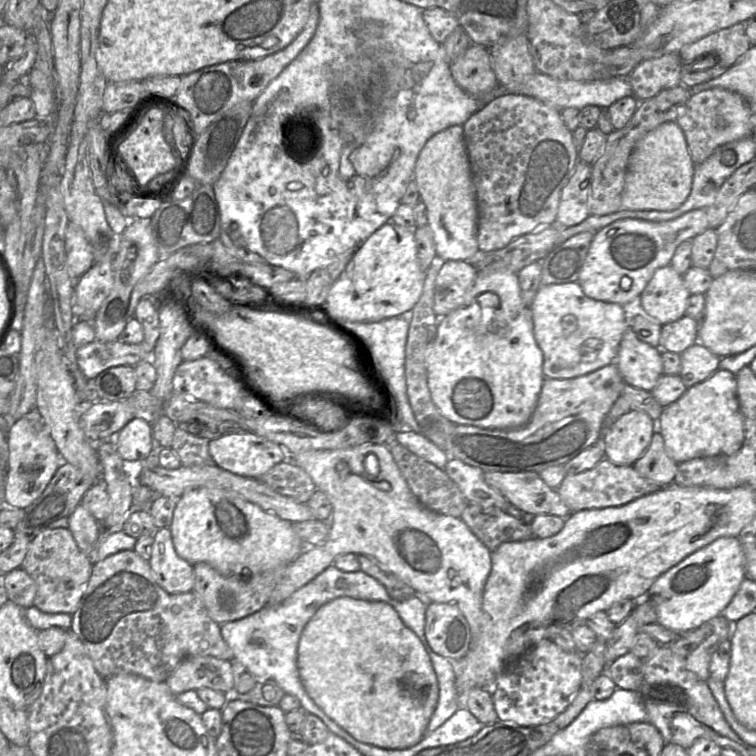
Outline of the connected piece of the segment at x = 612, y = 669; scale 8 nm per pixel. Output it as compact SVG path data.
M631 651L610 662L605 670L617 688L637 691L642 682L643 659Z

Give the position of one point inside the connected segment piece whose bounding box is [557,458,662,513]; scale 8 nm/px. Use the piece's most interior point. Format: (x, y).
(606, 485)

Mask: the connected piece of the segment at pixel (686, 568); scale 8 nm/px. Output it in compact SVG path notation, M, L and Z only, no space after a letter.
M720 537L659 576L645 600L652 603L664 627L685 634L721 615L745 578L745 556L739 538Z

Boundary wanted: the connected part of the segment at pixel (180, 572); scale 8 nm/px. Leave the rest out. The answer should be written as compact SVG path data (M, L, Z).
M169 528L155 531L149 564L156 582L167 593L194 591L194 566L176 553Z

